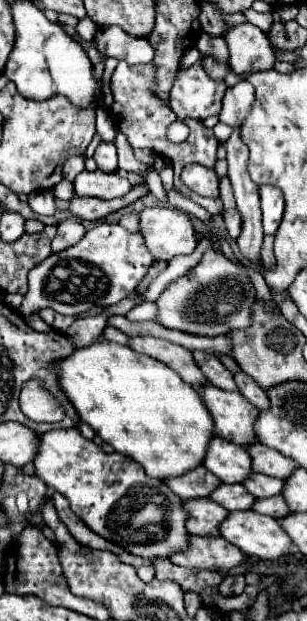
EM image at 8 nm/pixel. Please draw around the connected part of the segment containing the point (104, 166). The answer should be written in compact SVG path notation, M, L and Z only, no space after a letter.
M99 143L93 159L97 163L97 169L101 169L105 173L115 173L119 169L117 167L117 149L113 143Z

